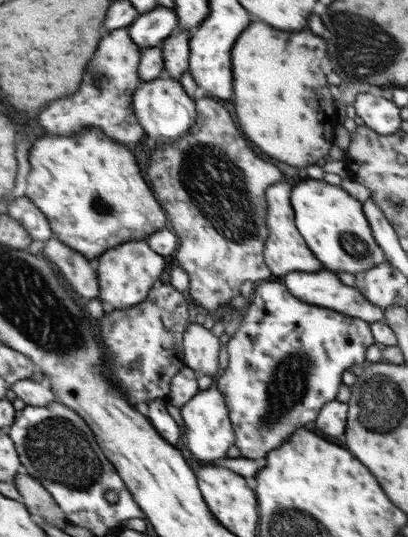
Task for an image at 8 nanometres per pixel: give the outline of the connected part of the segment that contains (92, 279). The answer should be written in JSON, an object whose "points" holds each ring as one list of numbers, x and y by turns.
{"points":[[53,239,46,242,42,254,59,268,63,278,67,276,67,282,83,298,99,296,99,280,97,280,97,272,93,270,95,266,91,266,90,261,83,254]]}

